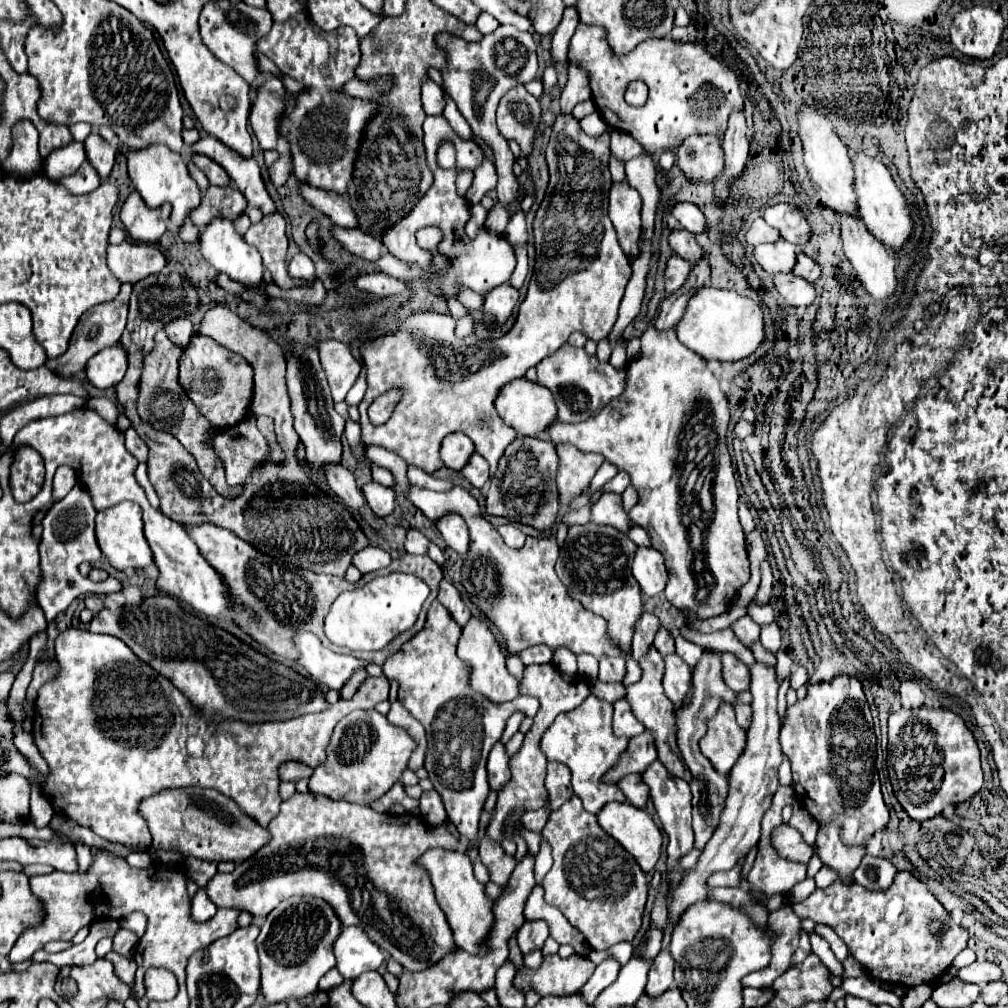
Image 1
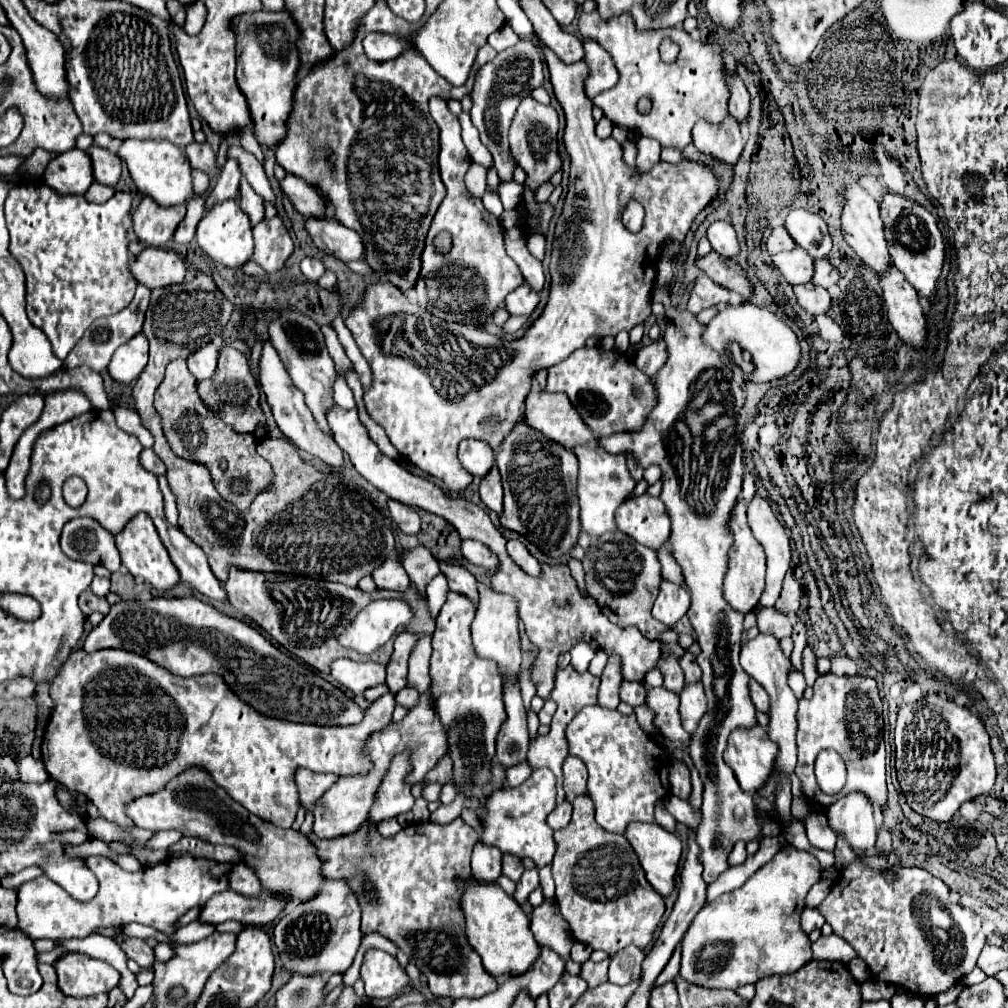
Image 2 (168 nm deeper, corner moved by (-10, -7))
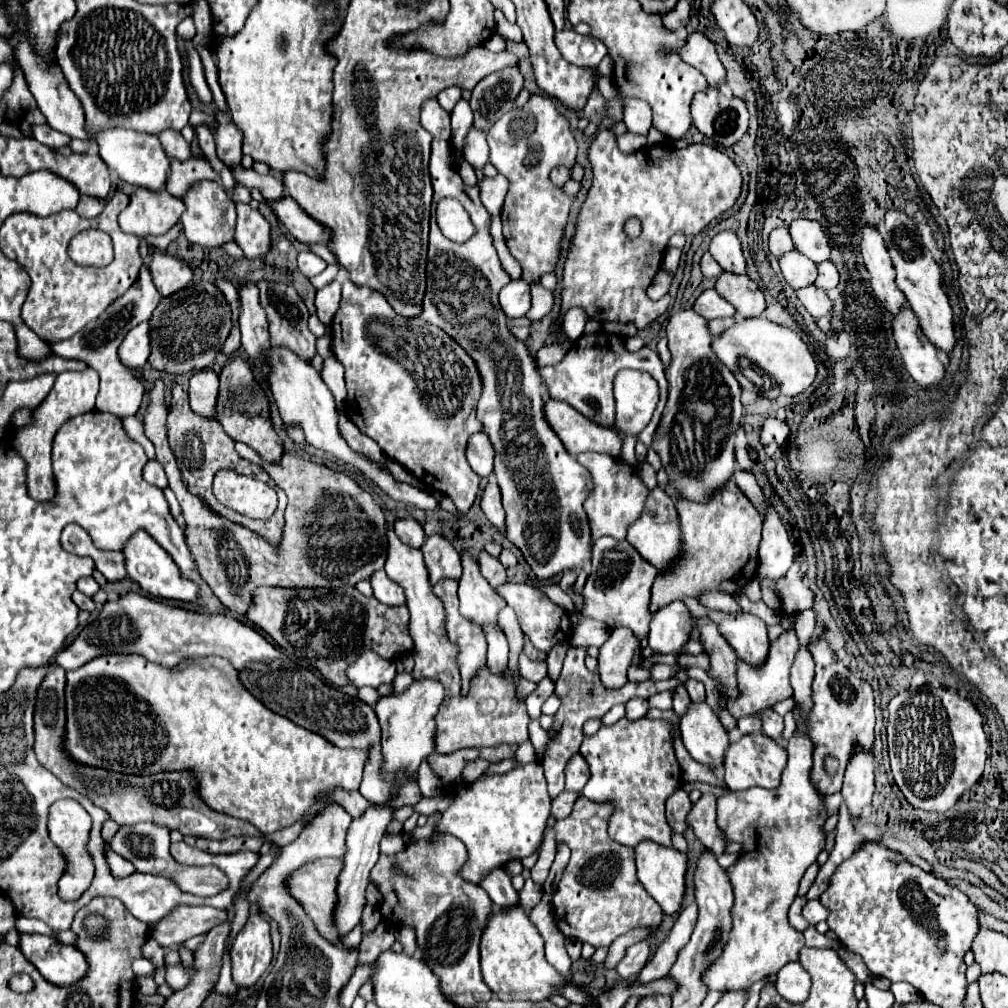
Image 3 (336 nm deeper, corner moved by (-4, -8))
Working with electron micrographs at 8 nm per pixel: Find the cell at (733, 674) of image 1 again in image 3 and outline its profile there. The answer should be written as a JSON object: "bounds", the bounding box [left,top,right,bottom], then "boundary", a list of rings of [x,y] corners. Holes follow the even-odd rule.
{"bounds":[760,709,784,739],"boundary":[[[762,709],[760,713],[760,719],[762,719],[762,731],[764,731],[764,735],[768,735],[768,737],[772,737],[772,739],[780,739],[780,735],[782,735],[782,729],[784,729],[784,723],[782,723],[782,717],[774,711],[774,709]]]}

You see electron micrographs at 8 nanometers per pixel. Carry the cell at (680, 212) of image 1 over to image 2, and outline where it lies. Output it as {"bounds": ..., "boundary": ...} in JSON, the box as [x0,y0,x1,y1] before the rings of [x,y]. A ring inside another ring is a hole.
{"bounds":[708,224,738,258],"boundary":[[[710,224],[708,228],[708,240],[712,244],[712,248],[724,256],[724,258],[736,258],[738,256],[738,240],[736,240],[736,232],[734,226],[726,226],[726,224]]]}

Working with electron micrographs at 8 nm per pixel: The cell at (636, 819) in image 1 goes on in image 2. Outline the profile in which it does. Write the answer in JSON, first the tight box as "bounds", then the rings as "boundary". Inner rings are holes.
{"bounds":[626,822,682,898],"boundary":[[[632,822],[626,828],[626,838],[632,844],[632,848],[636,850],[640,864],[646,872],[646,880],[654,886],[654,890],[658,894],[662,894],[664,898],[672,894],[674,886],[676,886],[676,872],[678,872],[678,864],[680,864],[680,856],[682,856],[682,842],[676,834],[666,832],[662,826],[658,824],[646,824],[646,822]]]}

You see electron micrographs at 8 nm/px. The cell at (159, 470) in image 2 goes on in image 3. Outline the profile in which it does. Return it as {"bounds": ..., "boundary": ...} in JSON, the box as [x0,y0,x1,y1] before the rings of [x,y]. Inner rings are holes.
{"bounds":[142,459,168,489],"boundary":[[[150,459],[150,461],[144,465],[144,469],[142,469],[142,477],[144,477],[148,483],[160,487],[160,489],[164,489],[164,487],[168,485],[162,465],[160,465],[158,461],[154,461],[154,459]]]}

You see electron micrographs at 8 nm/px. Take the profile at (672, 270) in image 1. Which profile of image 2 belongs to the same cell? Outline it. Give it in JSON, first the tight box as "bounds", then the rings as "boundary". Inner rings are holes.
{"bounds":[688,276,730,314],"boundary":[[[700,276],[690,294],[688,310],[692,314],[698,314],[704,308],[720,306],[720,304],[728,304],[728,302],[730,302],[730,292],[726,288],[714,284],[712,280],[708,280],[708,276]]]}

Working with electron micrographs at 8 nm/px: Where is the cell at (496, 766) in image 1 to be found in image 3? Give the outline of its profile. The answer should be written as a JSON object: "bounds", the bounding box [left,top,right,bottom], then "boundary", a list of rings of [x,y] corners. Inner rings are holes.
{"bounds":[488,629,508,675],"boundary":[[[488,629],[488,669],[494,675],[504,675],[508,667],[508,641],[502,629]]]}

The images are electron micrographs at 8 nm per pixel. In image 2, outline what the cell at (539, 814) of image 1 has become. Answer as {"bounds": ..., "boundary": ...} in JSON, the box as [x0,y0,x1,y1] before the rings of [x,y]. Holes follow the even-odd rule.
{"bounds":[548,800,572,830],"boundary":[[[564,800],[562,804],[556,804],[556,808],[550,812],[548,816],[548,824],[552,830],[560,830],[570,822],[570,814],[572,814],[572,804],[568,800]]]}

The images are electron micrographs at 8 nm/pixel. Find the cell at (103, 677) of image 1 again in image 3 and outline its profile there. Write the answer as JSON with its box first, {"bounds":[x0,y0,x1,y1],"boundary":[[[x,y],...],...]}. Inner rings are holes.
{"bounds":[64,655,368,835],"boundary":[[[104,655],[104,657],[96,657],[90,663],[82,665],[80,669],[68,671],[66,673],[68,683],[66,683],[66,729],[64,729],[64,753],[78,765],[84,767],[98,767],[98,769],[106,769],[106,771],[116,771],[116,773],[126,773],[126,775],[154,775],[160,771],[180,771],[180,769],[192,769],[198,775],[200,781],[200,795],[204,797],[204,801],[214,807],[216,811],[224,811],[232,817],[250,821],[252,825],[256,825],[260,829],[262,835],[270,835],[282,827],[290,827],[292,823],[296,823],[304,813],[308,813],[314,805],[314,815],[328,805],[330,801],[324,801],[320,805],[316,805],[316,797],[334,789],[334,787],[344,787],[346,791],[356,791],[360,787],[362,781],[362,771],[364,765],[368,761],[368,749],[342,749],[336,747],[334,743],[330,743],[328,739],[324,739],[318,733],[312,733],[304,727],[294,725],[292,721],[272,713],[270,709],[266,709],[264,705],[260,705],[260,701],[256,701],[238,681],[238,673],[236,669],[224,661],[222,657],[196,657],[194,661],[184,661],[180,667],[176,669],[168,669],[156,663],[146,661],[140,655]]]}

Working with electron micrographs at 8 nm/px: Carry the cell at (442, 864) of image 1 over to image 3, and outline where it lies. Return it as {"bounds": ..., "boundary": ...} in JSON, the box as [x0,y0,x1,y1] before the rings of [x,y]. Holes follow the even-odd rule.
{"bounds":[480,905,568,1001],"boundary":[[[520,905],[508,909],[494,909],[492,913],[488,913],[484,933],[480,939],[480,967],[484,983],[502,1001],[540,1001],[552,995],[560,985],[568,983],[568,979],[560,977],[544,959],[544,939]]]}

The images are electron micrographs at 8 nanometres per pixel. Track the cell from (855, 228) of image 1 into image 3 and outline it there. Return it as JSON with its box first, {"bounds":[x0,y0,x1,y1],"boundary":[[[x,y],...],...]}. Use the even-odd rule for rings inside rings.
{"bounds":[892,305,944,387],"boundary":[[[902,305],[900,313],[892,319],[892,331],[906,371],[922,387],[938,383],[944,377],[944,365],[938,359],[936,347],[924,337],[910,305]]]}

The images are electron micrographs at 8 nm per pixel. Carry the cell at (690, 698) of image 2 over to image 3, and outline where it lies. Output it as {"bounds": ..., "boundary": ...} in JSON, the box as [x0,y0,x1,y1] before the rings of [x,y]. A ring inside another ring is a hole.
{"bounds":[680,701,730,769],"boundary":[[[690,701],[690,705],[686,707],[686,713],[680,717],[680,731],[682,731],[684,747],[690,751],[690,755],[696,761],[704,763],[710,769],[722,765],[724,751],[730,745],[728,743],[728,733],[724,731],[720,719],[716,717],[716,713],[712,711],[712,707],[706,701]]]}

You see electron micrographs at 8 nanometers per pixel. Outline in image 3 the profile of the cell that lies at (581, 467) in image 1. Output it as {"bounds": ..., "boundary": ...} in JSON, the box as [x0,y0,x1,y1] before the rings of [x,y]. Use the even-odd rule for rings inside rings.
{"bounds":[576,453,648,541],"boundary":[[[580,453],[576,459],[590,471],[594,485],[584,501],[584,511],[588,515],[592,541],[596,541],[602,535],[610,535],[620,541],[626,539],[628,525],[636,521],[636,517],[640,517],[644,509],[644,499],[648,495],[646,485],[640,481],[634,467],[624,465],[620,459],[610,457],[606,453]]]}

